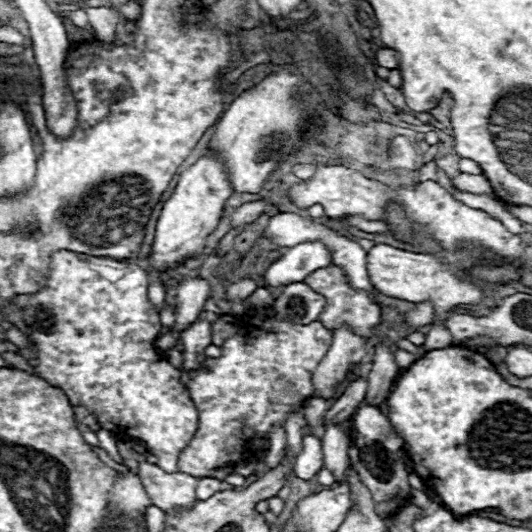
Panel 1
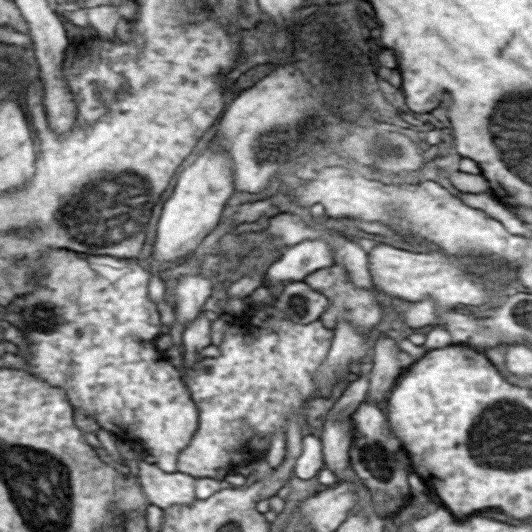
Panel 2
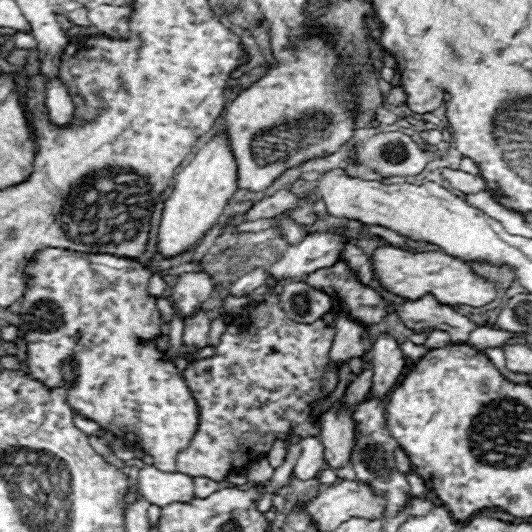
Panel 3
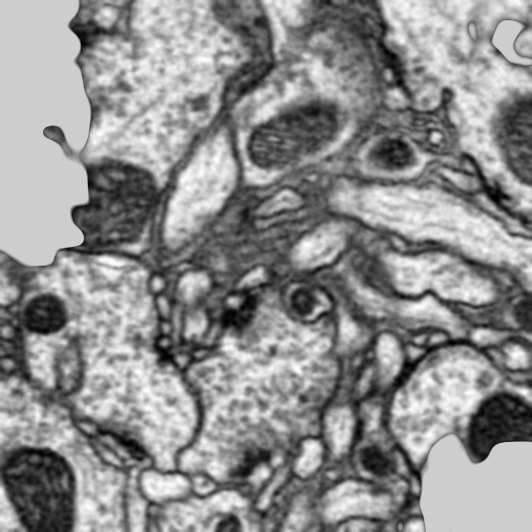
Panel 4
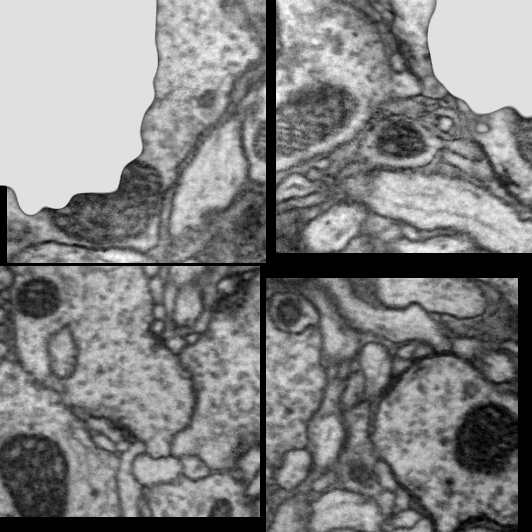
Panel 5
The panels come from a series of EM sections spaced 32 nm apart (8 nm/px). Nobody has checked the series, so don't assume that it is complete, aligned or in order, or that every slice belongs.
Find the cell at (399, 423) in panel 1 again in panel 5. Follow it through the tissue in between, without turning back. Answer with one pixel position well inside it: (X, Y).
(462, 450)

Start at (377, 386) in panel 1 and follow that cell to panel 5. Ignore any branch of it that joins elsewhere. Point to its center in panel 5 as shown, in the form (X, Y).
(376, 364)

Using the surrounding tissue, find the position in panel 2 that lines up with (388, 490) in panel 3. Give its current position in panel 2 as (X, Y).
(388, 490)

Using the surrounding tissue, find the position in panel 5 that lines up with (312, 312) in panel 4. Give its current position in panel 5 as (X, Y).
(297, 324)

